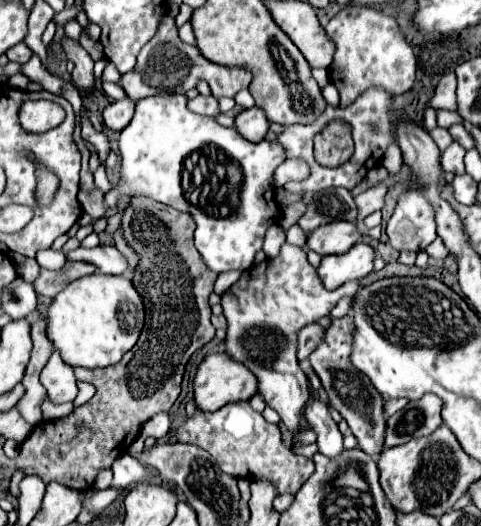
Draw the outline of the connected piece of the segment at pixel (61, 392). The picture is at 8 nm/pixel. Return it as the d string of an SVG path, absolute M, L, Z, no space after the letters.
M52 352L48 364L44 366L44 388L54 402L72 402L78 394L74 370L60 358L58 352Z

